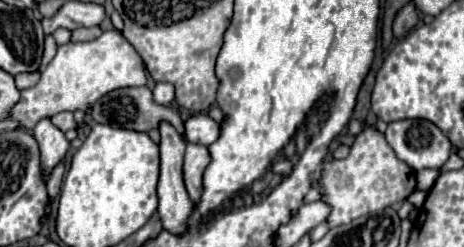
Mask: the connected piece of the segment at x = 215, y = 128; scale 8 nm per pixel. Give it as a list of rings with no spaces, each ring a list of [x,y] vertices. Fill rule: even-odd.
[[[194,114],[184,122],[184,136],[186,142],[210,146],[218,138],[220,126],[208,114]]]

